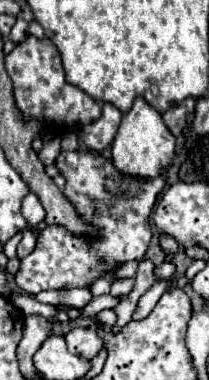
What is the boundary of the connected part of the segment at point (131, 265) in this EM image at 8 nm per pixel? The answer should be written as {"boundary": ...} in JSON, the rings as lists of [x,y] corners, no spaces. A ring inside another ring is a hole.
{"boundary":[[[137,260],[125,262],[121,268],[117,268],[117,276],[113,276],[113,278],[135,278],[137,266],[139,266],[139,262],[137,262]]]}

